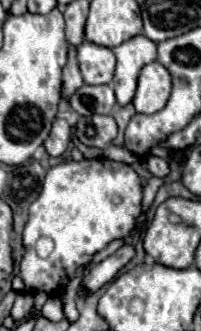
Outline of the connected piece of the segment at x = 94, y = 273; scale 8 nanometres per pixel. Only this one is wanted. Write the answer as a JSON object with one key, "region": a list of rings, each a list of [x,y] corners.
{"region":[[[124,245],[120,247],[114,255],[110,255],[108,259],[100,261],[98,265],[92,265],[92,269],[88,271],[88,275],[82,279],[82,287],[88,291],[88,293],[94,293],[98,291],[102,285],[110,283],[116,273],[134,257],[134,247],[132,245]]]}

